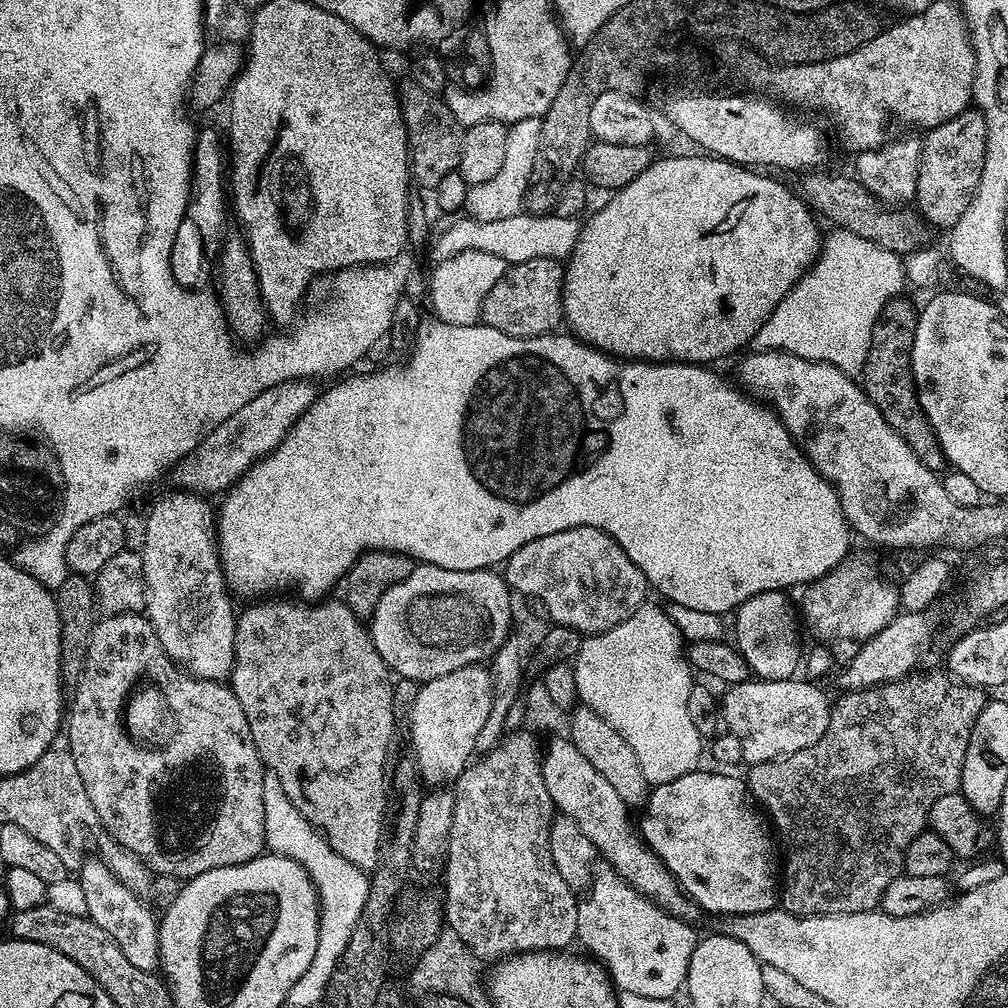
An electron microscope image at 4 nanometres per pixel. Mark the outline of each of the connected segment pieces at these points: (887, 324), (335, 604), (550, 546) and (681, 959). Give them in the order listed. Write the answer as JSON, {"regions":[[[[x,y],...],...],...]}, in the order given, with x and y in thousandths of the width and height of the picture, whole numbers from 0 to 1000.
{"regions":[[[[897,297],[882,298],[869,316],[869,322],[865,324],[865,337],[861,341],[861,354],[855,370],[855,384],[867,403],[871,403],[879,419],[883,419],[886,427],[901,439],[903,446],[911,450],[911,454],[923,467],[932,469],[938,460],[937,447],[933,444],[929,428],[925,426],[920,411],[913,405],[909,394],[909,379],[905,376],[905,340],[911,306]]],[[[326,594],[324,597],[298,597],[302,599],[258,599],[262,597],[254,597],[251,598],[254,599],[251,601],[251,603],[246,603],[243,605],[243,607],[239,606],[234,612],[234,628],[232,629],[232,645],[234,646],[234,655],[232,658],[230,658],[228,682],[230,684],[230,688],[234,689],[236,696],[240,700],[240,708],[244,708],[244,716],[248,716],[248,728],[252,732],[252,740],[256,744],[258,755],[262,757],[263,763],[265,763],[269,769],[277,772],[278,779],[284,788],[284,792],[288,792],[290,799],[295,802],[297,806],[302,809],[312,820],[317,822],[317,824],[325,830],[325,837],[328,838],[329,842],[332,843],[335,848],[351,855],[359,862],[368,863],[373,860],[373,855],[377,847],[377,834],[383,824],[383,807],[387,802],[387,787],[385,785],[385,775],[387,773],[385,761],[387,758],[387,753],[385,754],[385,741],[387,741],[389,738],[389,725],[391,725],[393,722],[393,706],[391,703],[389,703],[389,690],[391,691],[391,675],[387,670],[385,658],[383,658],[380,653],[377,652],[375,645],[371,641],[366,624],[362,622],[362,620],[361,623],[359,620],[357,620],[360,619],[358,612],[352,611],[352,609],[350,609],[350,607],[345,604],[344,599],[338,597],[336,594],[333,594],[334,596],[328,595],[329,594]]],[[[576,522],[576,524],[566,524],[565,526],[558,526],[554,530],[542,530],[542,534],[530,534],[530,538],[522,538],[522,542],[515,544],[510,551],[502,558],[502,574],[505,584],[517,587],[518,590],[533,591],[540,598],[540,603],[549,611],[553,620],[560,620],[567,623],[569,626],[576,629],[594,629],[605,625],[609,621],[613,621],[617,617],[621,617],[621,613],[625,613],[630,607],[640,598],[639,595],[645,588],[645,580],[639,566],[632,562],[625,553],[617,546],[617,542],[613,542],[613,538],[605,530],[601,530],[596,524],[586,524],[585,522]]],[[[605,859],[590,862],[583,887],[583,893],[576,892],[573,897],[571,927],[574,936],[579,936],[584,940],[582,943],[599,957],[608,977],[615,984],[637,986],[641,990],[654,992],[668,991],[672,987],[670,984],[680,979],[685,950],[690,941],[692,926],[683,918],[686,916],[682,912],[668,909],[666,905],[660,905],[655,898],[618,873]]]]}

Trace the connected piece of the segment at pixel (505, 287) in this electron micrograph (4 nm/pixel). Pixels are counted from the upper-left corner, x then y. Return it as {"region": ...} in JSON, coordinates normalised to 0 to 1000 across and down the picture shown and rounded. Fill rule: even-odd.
{"region":[[[530,256],[521,262],[509,262],[501,269],[494,280],[490,281],[490,288],[482,292],[478,300],[476,317],[490,327],[496,327],[502,333],[538,333],[549,328],[552,320],[558,317],[558,295],[560,293],[561,263],[546,256]]]}

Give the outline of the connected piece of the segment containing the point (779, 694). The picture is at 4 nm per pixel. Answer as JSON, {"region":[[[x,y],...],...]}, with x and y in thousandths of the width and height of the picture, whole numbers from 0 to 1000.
{"region":[[[743,673],[737,679],[728,679],[716,690],[716,714],[721,725],[736,736],[737,757],[745,760],[774,754],[800,740],[808,740],[823,716],[823,693],[813,683],[813,678],[802,673],[757,675]]]}

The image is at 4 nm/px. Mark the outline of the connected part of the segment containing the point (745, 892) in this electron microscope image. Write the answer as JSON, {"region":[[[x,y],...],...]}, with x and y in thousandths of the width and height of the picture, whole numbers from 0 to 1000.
{"region":[[[688,764],[682,766],[681,768],[677,768],[677,772],[669,772],[669,776],[652,778],[646,783],[645,795],[647,794],[648,800],[651,801],[653,805],[659,806],[659,845],[657,844],[659,858],[667,864],[667,868],[671,870],[675,879],[695,902],[700,901],[704,905],[714,905],[713,907],[733,907],[735,905],[759,905],[760,903],[771,900],[772,882],[776,876],[775,870],[772,868],[772,849],[770,853],[771,834],[768,832],[767,822],[760,816],[755,803],[747,800],[748,791],[746,787],[742,785],[741,777],[739,777],[735,771],[733,774],[732,771],[726,770],[730,768],[723,768],[718,764],[706,764],[710,766],[694,765],[695,764]]]}

